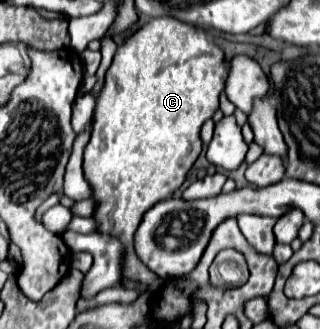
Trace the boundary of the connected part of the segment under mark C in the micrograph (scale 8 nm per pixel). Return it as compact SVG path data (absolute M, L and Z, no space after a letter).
M154 18L132 34L114 54L106 72L104 88L98 96L94 110L94 126L90 142L84 150L84 178L92 186L92 198L96 202L92 218L98 224L98 234L110 234L124 244L122 278L138 282L148 288L150 294L158 292L166 280L148 270L134 254L132 238L144 216L156 202L170 198L184 182L188 170L196 162L202 140L200 126L212 118L218 110L218 96L224 90L226 62L224 52L214 46L204 30L196 30L188 24L180 24L172 18Z

